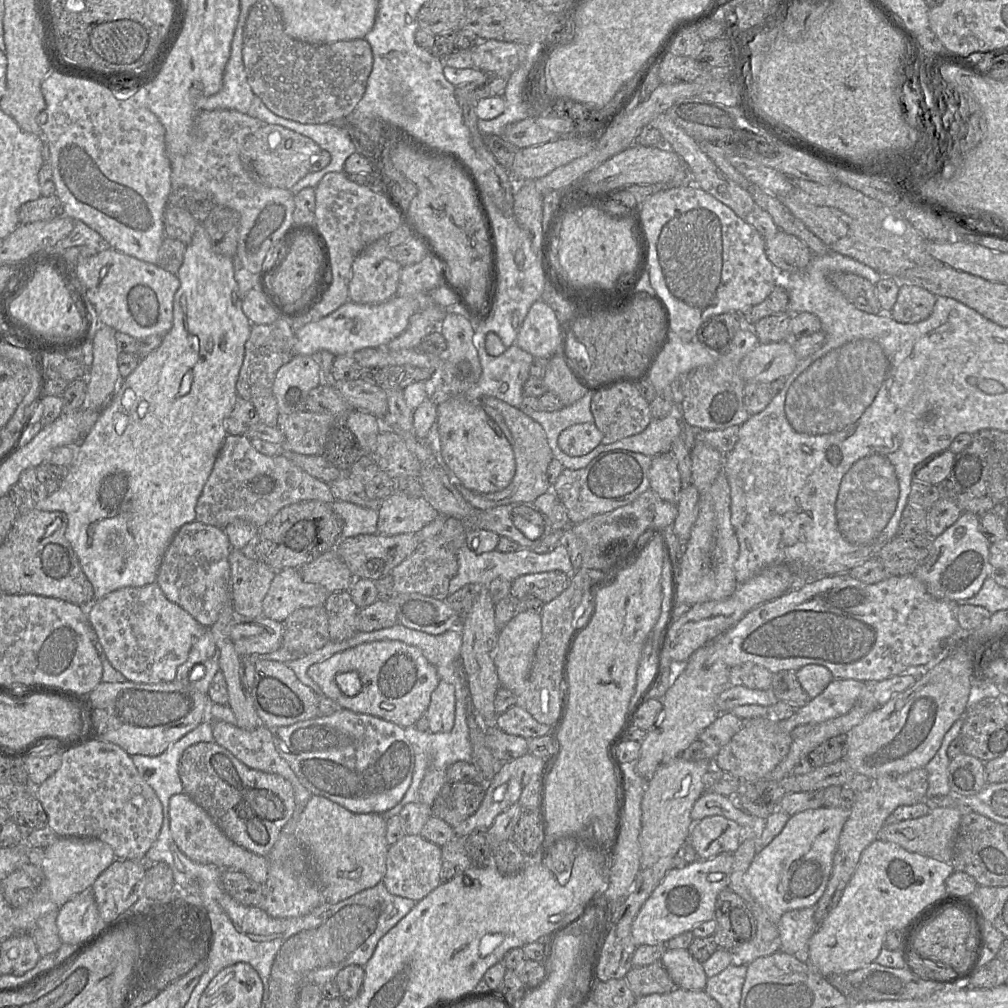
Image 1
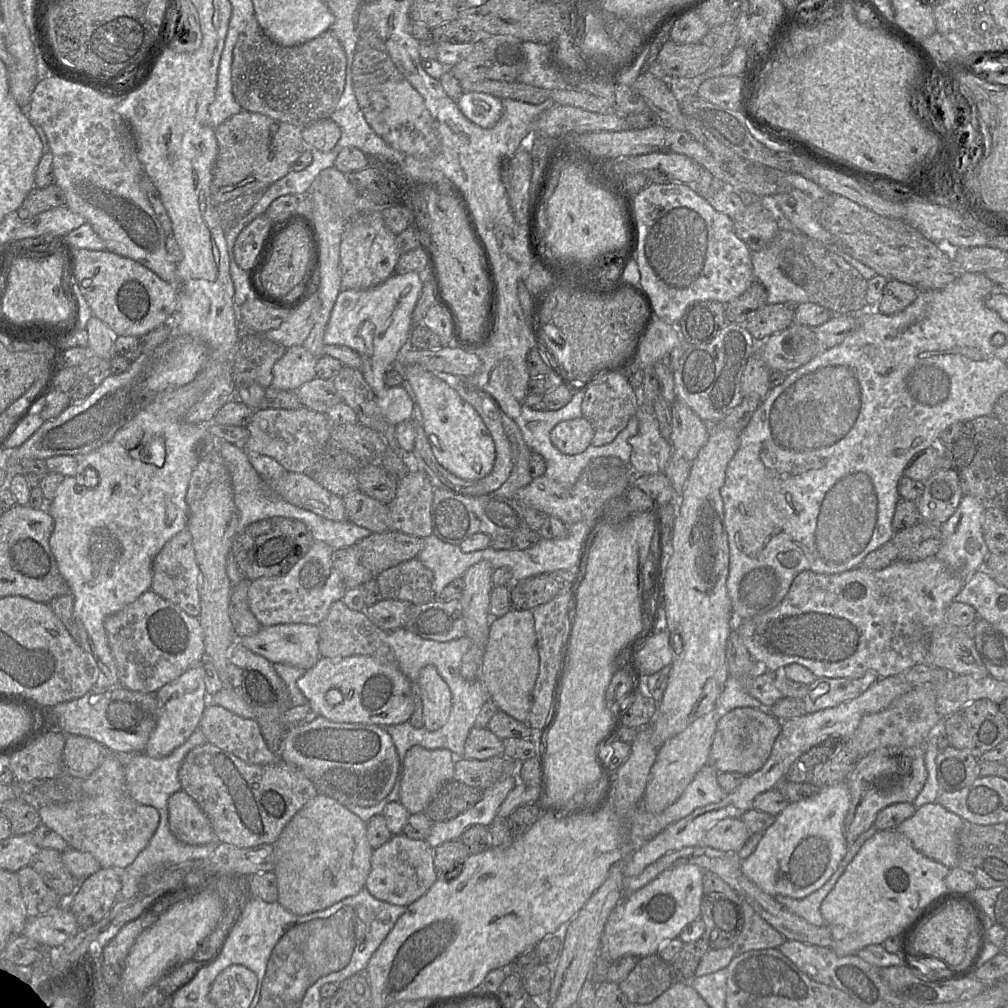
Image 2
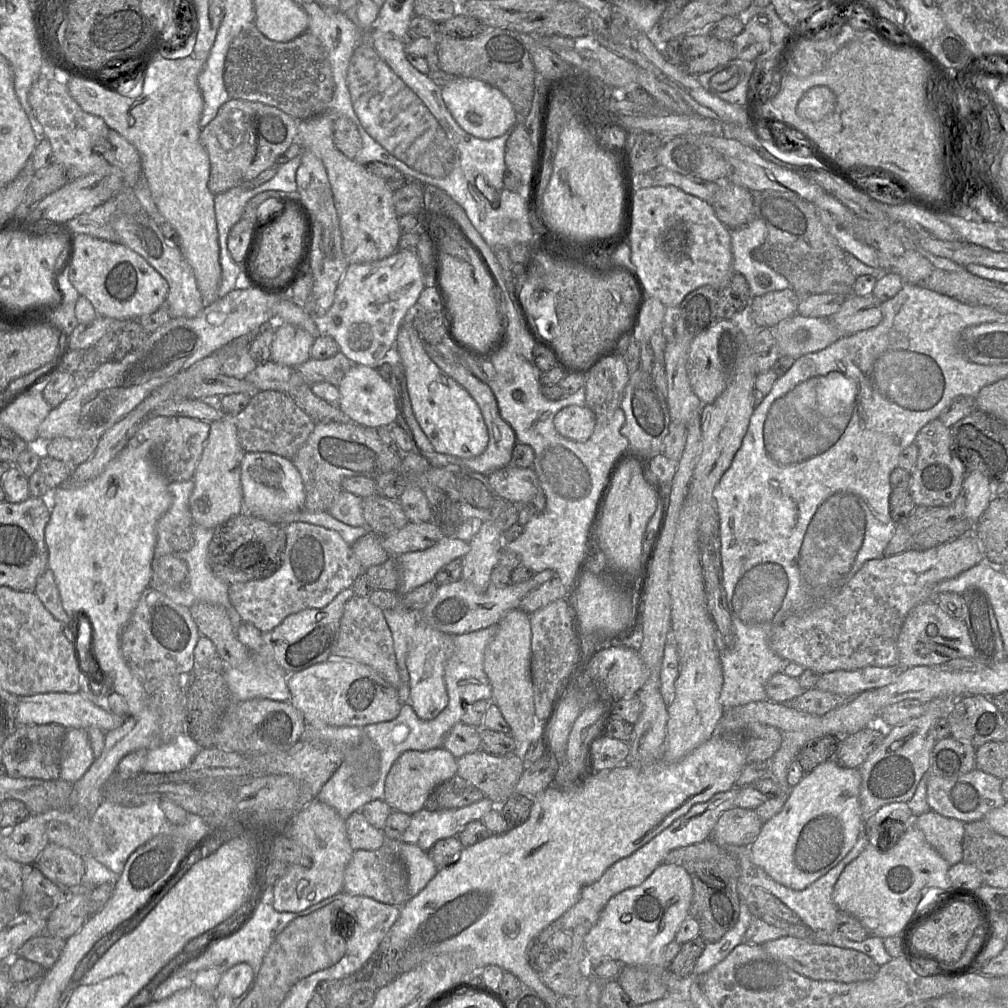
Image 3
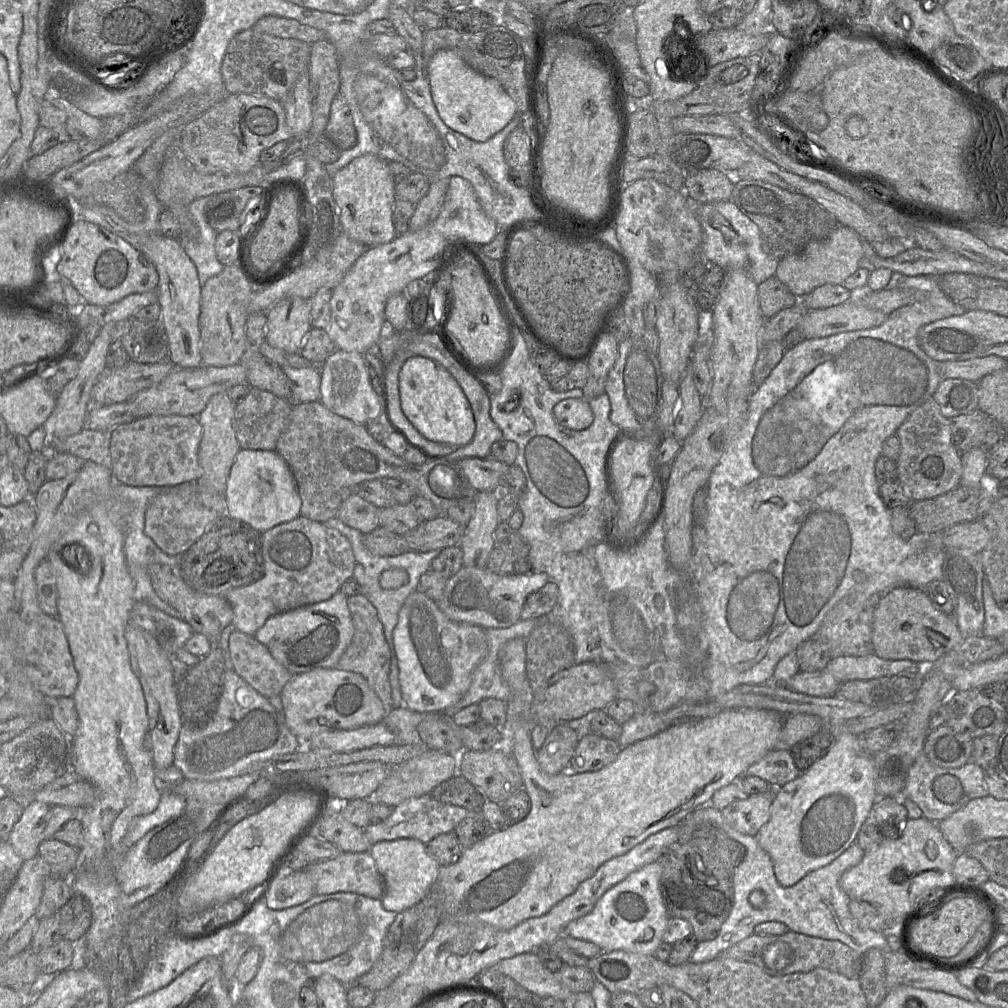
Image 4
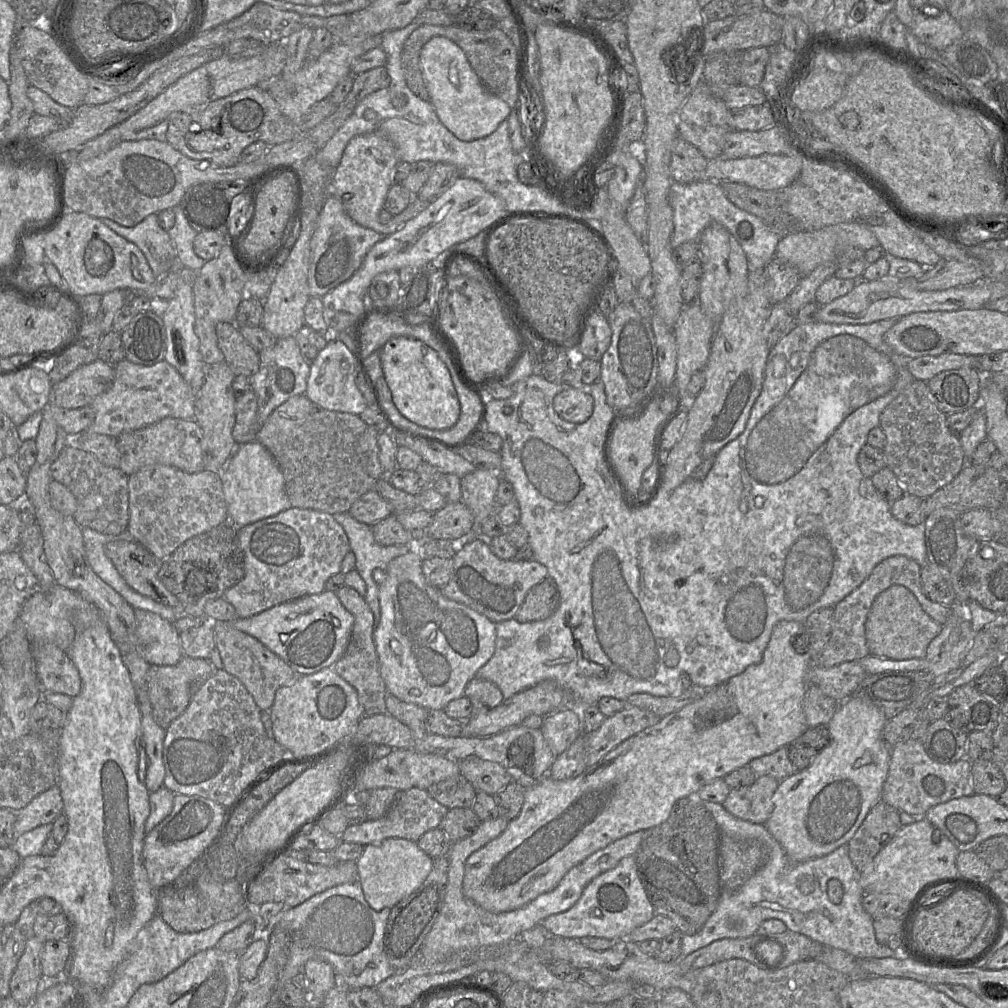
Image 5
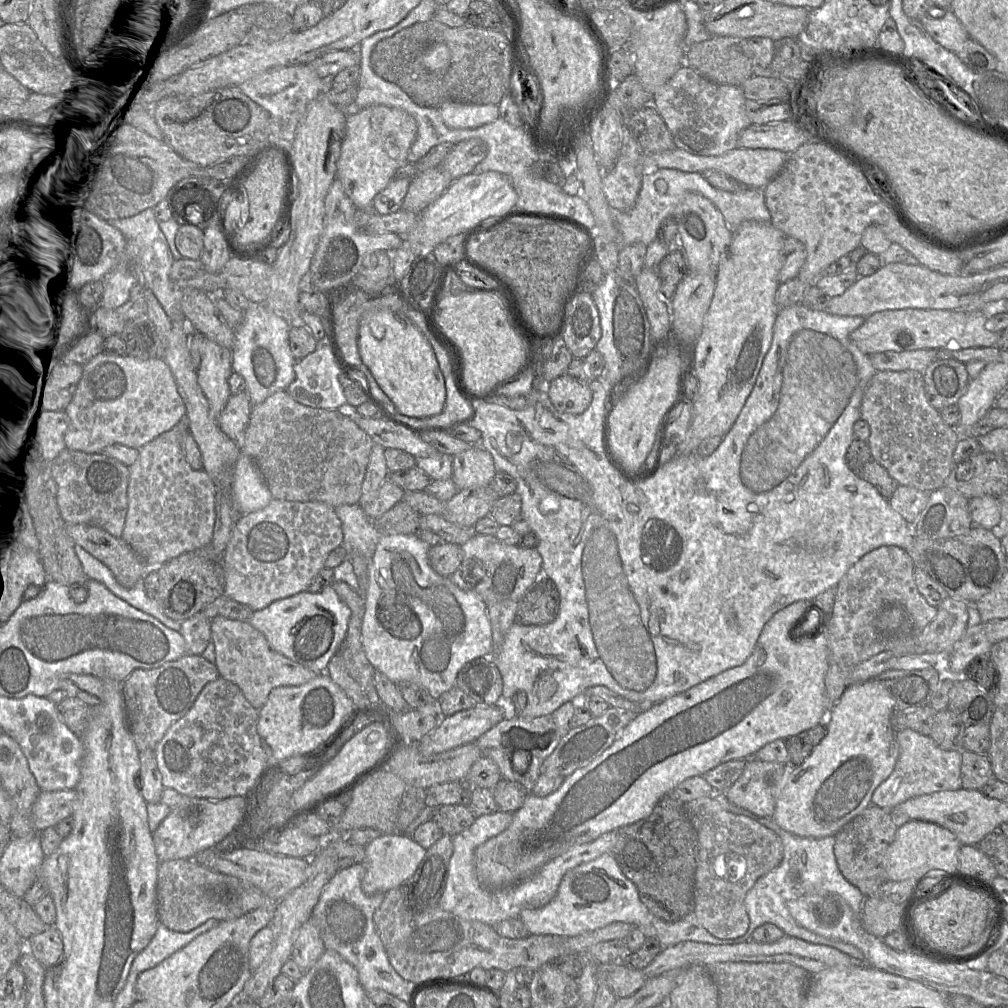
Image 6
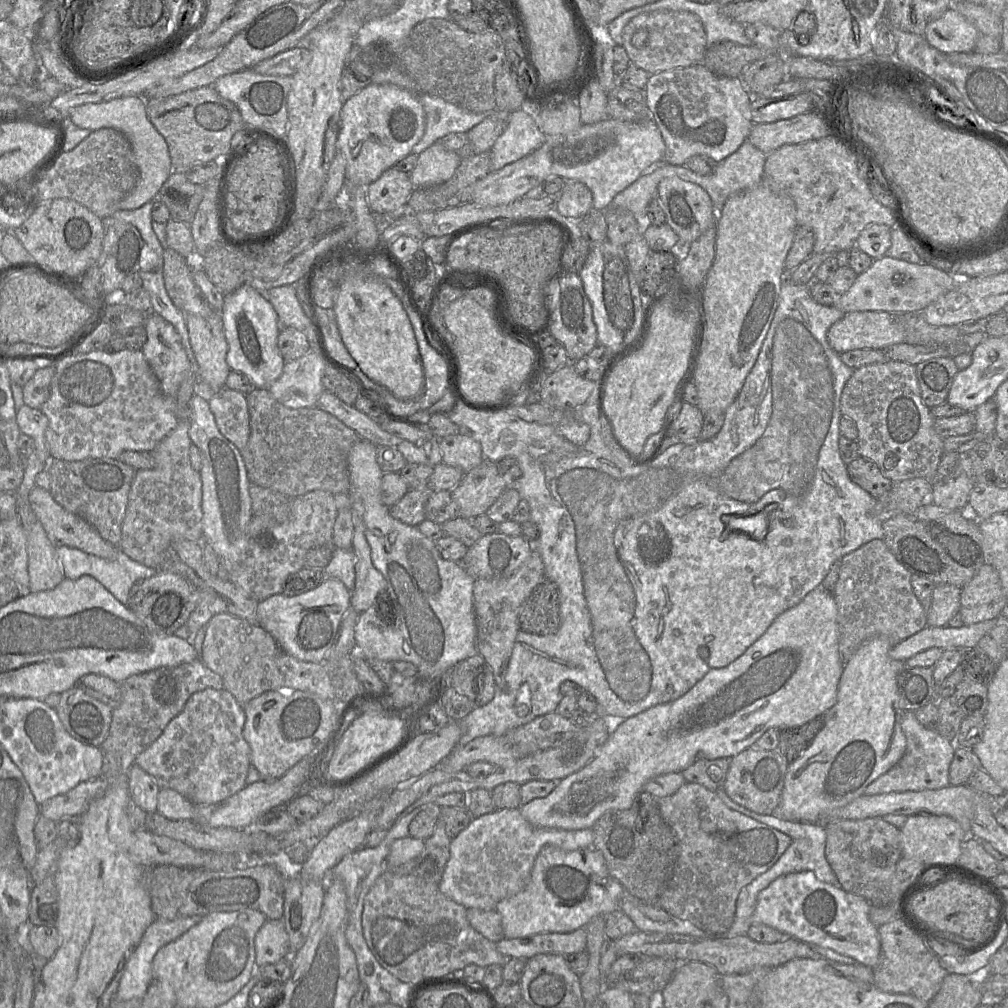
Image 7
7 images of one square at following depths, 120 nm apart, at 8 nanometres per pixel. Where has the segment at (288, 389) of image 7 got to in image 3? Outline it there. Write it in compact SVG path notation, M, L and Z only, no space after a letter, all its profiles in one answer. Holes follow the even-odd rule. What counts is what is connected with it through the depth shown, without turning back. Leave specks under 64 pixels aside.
M355 364L338 386L340 400L338 407L355 423L366 427L389 427L396 423L399 414L399 400L395 389L377 369Z

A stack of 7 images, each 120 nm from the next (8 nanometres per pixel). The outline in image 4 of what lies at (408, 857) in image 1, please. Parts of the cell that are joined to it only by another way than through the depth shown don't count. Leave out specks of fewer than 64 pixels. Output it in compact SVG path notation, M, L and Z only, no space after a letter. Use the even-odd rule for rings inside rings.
M342 852L336 858L311 863L304 870L311 875L315 883L316 895L351 892L380 900L384 894L383 879L369 852Z

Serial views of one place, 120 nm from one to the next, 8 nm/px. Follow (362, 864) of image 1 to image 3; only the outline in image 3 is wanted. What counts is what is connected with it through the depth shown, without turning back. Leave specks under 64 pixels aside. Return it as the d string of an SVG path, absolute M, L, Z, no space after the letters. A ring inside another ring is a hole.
M316 799L296 812L293 822L283 837L300 843L310 853L311 865L288 864L286 873L272 888L272 906L278 912L301 912L343 890L344 871L354 850L352 849L345 826L345 820L329 805Z

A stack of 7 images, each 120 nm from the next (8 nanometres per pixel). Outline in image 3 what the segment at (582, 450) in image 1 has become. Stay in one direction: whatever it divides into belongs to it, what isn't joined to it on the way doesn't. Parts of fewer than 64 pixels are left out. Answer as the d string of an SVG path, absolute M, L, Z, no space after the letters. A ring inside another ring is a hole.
M571 405L555 415L553 424L556 431L564 438L582 443L592 435L596 417L587 406Z

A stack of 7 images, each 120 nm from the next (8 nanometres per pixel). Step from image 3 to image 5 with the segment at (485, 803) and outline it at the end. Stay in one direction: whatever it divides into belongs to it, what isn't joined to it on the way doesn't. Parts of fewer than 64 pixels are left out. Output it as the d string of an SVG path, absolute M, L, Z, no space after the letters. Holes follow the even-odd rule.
M410 788L397 795L386 814L376 820L349 825L340 835L341 842L352 842L362 846L381 842L387 838L400 838L416 842L425 832L438 828L448 808L433 799L427 790Z

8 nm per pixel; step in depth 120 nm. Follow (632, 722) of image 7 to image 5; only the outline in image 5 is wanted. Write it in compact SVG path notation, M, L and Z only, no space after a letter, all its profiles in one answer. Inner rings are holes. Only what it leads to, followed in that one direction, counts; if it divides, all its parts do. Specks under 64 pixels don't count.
M785 620L778 622L773 628L770 640L759 663L747 667L742 673L709 689L702 697L686 705L681 710L661 717L658 723L623 741L577 777L568 780L553 780L548 776L544 776L537 784L525 789L524 803L520 814L509 822L502 834L467 858L462 884L464 896L484 910L492 913L508 912L521 908L539 895L557 887L571 868L584 861L591 854L628 834L648 830L662 824L668 819L672 808L679 800L694 797L704 785L715 779L723 778L735 769L748 765L755 758L771 754L781 747L787 747L792 741L804 734L808 729L808 725L803 710L803 702L807 691L808 673L813 664L808 654L799 652L799 645L796 645L796 638L800 636L803 630L804 624L802 622Z

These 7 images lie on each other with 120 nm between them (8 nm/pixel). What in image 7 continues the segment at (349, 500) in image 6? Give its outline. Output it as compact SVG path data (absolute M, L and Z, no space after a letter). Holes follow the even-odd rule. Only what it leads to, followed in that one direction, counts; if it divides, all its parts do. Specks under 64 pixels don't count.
M254 388L246 395L250 415L250 436L241 454L250 482L279 492L289 498L302 496L314 490L333 495L348 494L350 489L348 455L352 446L361 439L353 429L317 407L292 409L281 404L269 388Z

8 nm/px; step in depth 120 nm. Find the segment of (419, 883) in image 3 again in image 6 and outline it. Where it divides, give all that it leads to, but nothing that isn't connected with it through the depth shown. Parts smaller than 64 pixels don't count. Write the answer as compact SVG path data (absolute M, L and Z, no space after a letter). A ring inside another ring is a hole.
M404 833L382 834L364 847L365 857L361 864L365 868L365 874L361 888L368 895L377 892L385 893L400 886L415 873L426 853L426 850L418 845L409 834Z

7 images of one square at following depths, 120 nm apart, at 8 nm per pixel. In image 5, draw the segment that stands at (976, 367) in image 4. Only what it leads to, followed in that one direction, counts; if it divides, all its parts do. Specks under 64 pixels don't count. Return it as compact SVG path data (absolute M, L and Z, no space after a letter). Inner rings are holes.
M942 353L937 356L911 358L908 370L914 379L928 381L937 374L962 367L974 368L975 355Z

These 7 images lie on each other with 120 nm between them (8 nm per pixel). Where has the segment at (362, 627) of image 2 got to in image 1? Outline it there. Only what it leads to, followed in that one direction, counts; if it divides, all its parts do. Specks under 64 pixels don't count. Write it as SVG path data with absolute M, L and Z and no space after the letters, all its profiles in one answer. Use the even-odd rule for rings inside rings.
M348 590L331 593L324 606L328 617L331 642L343 641L359 631L357 628L359 609Z

